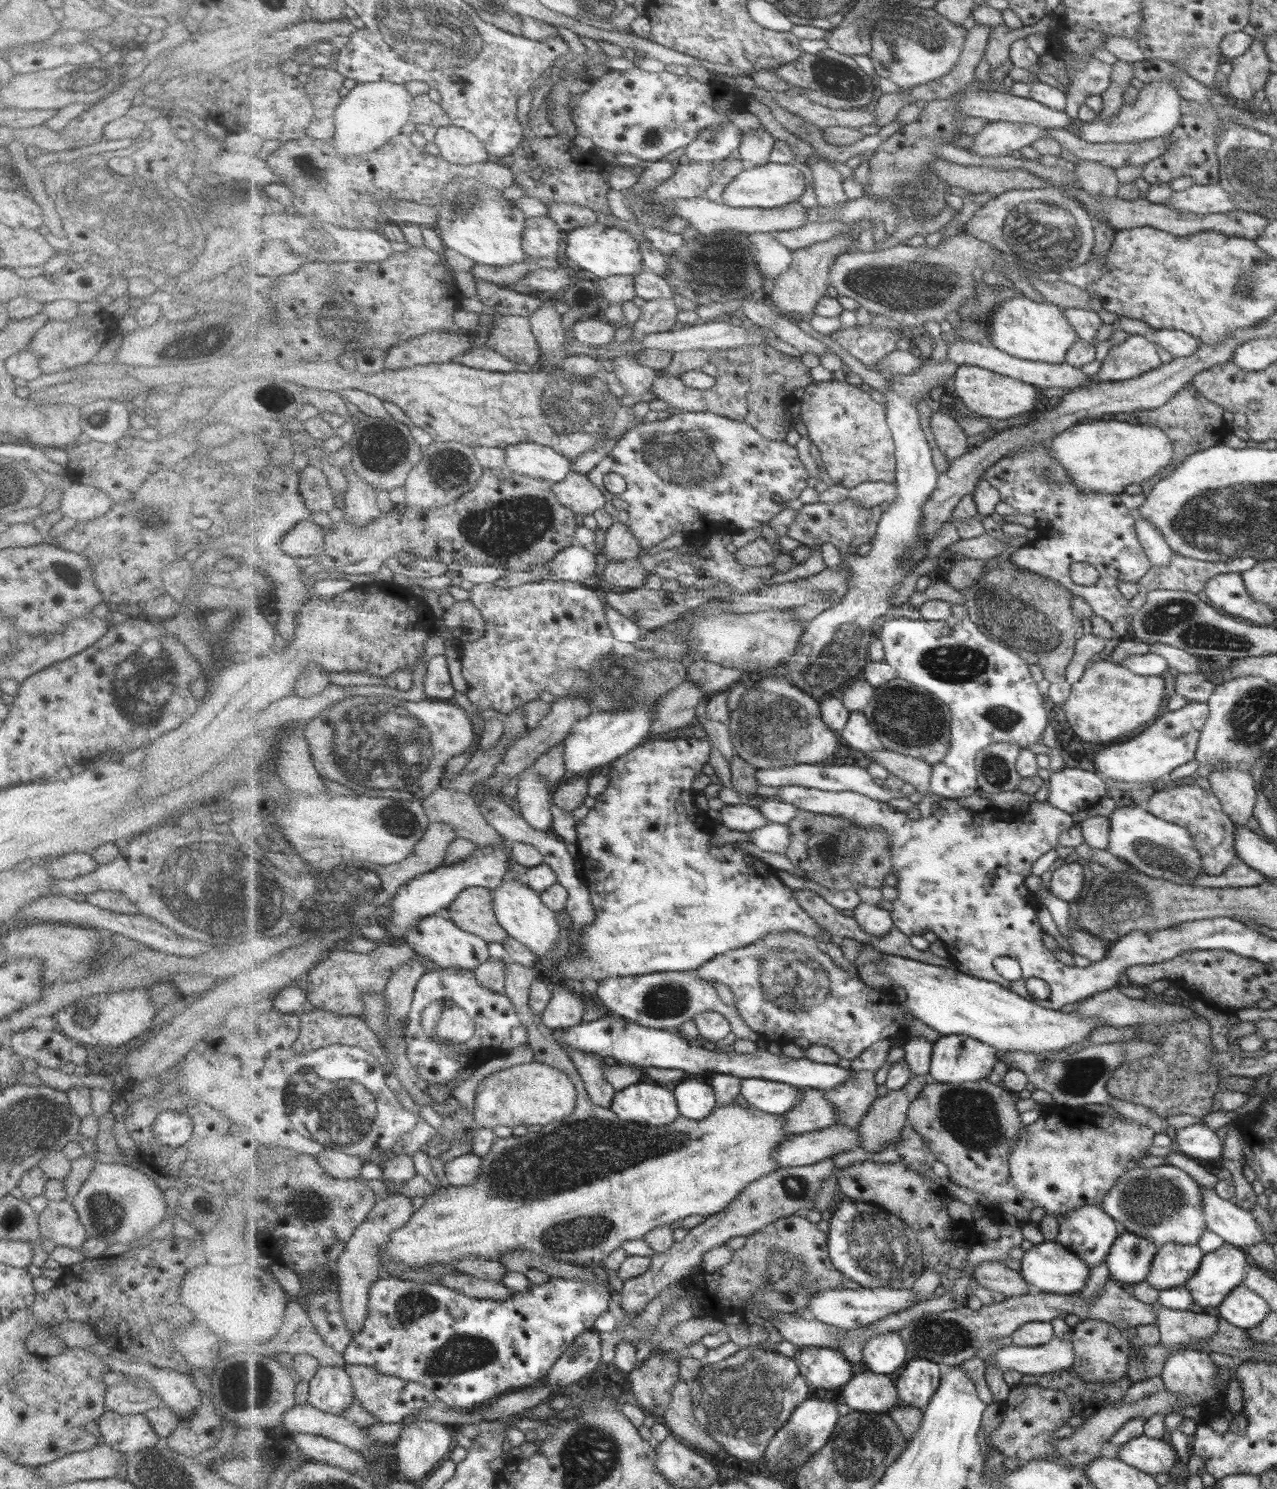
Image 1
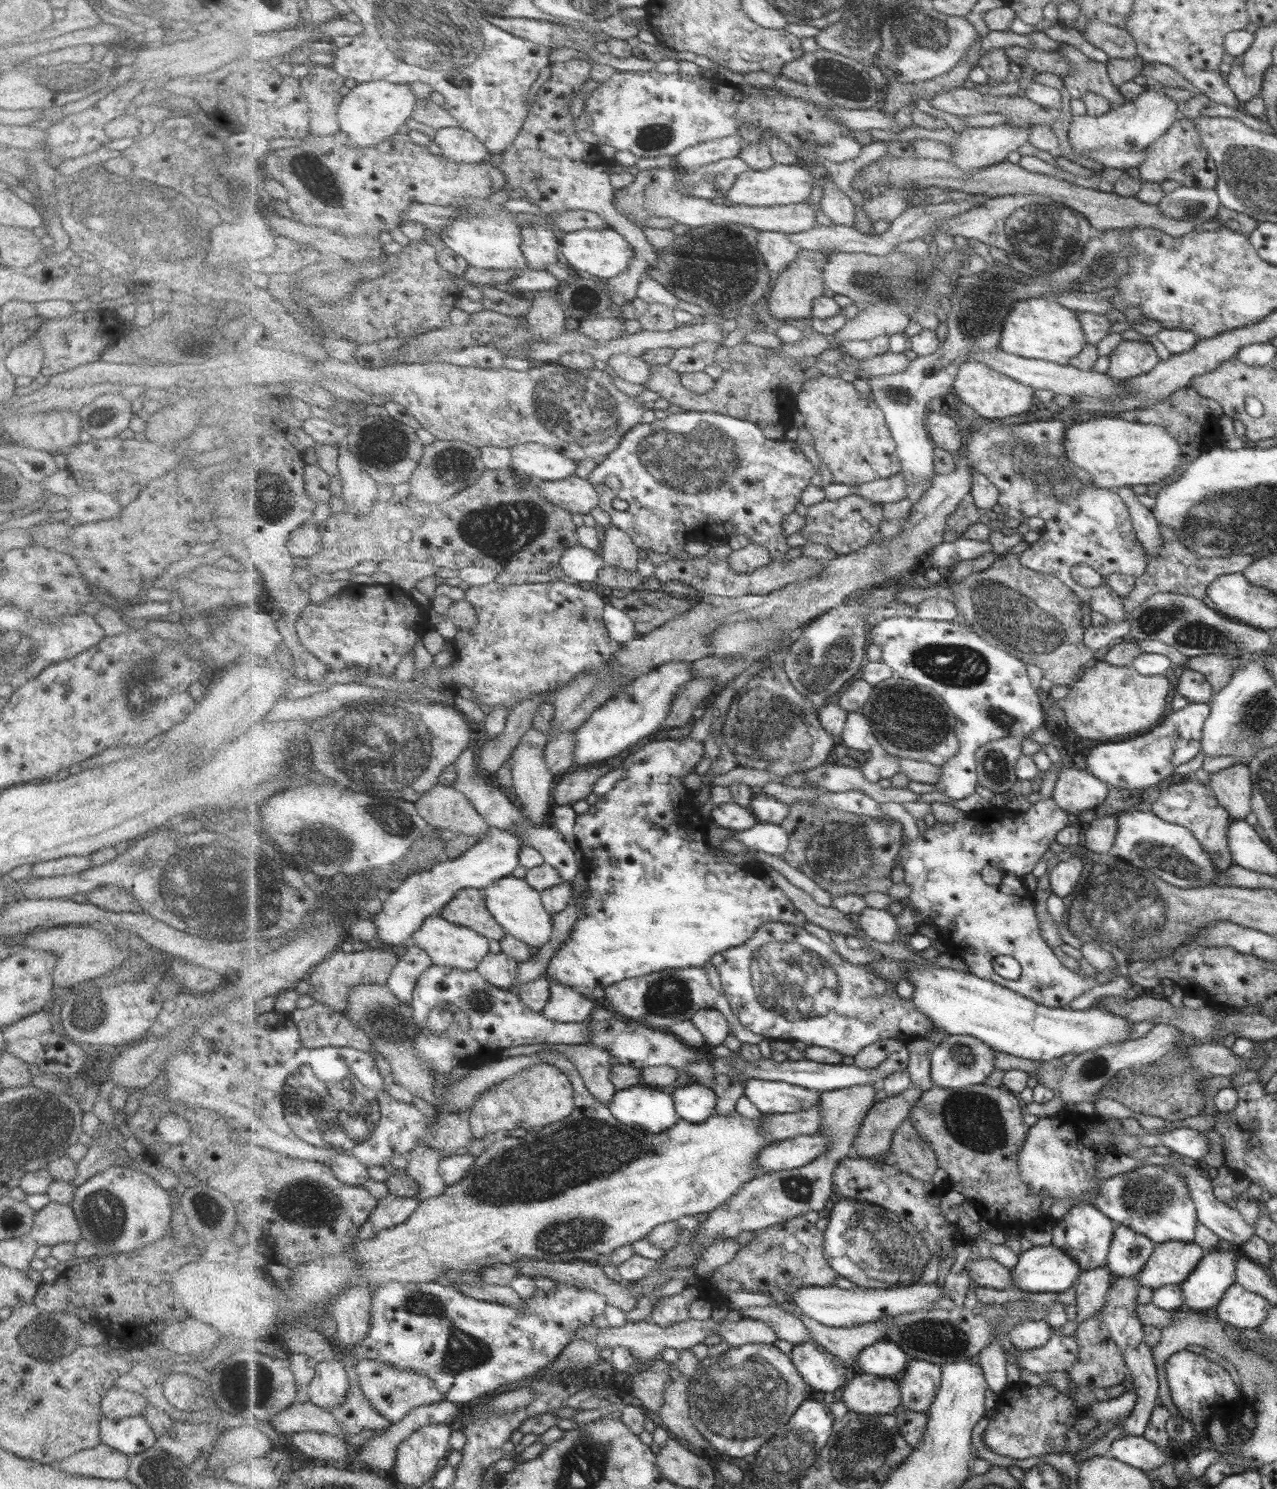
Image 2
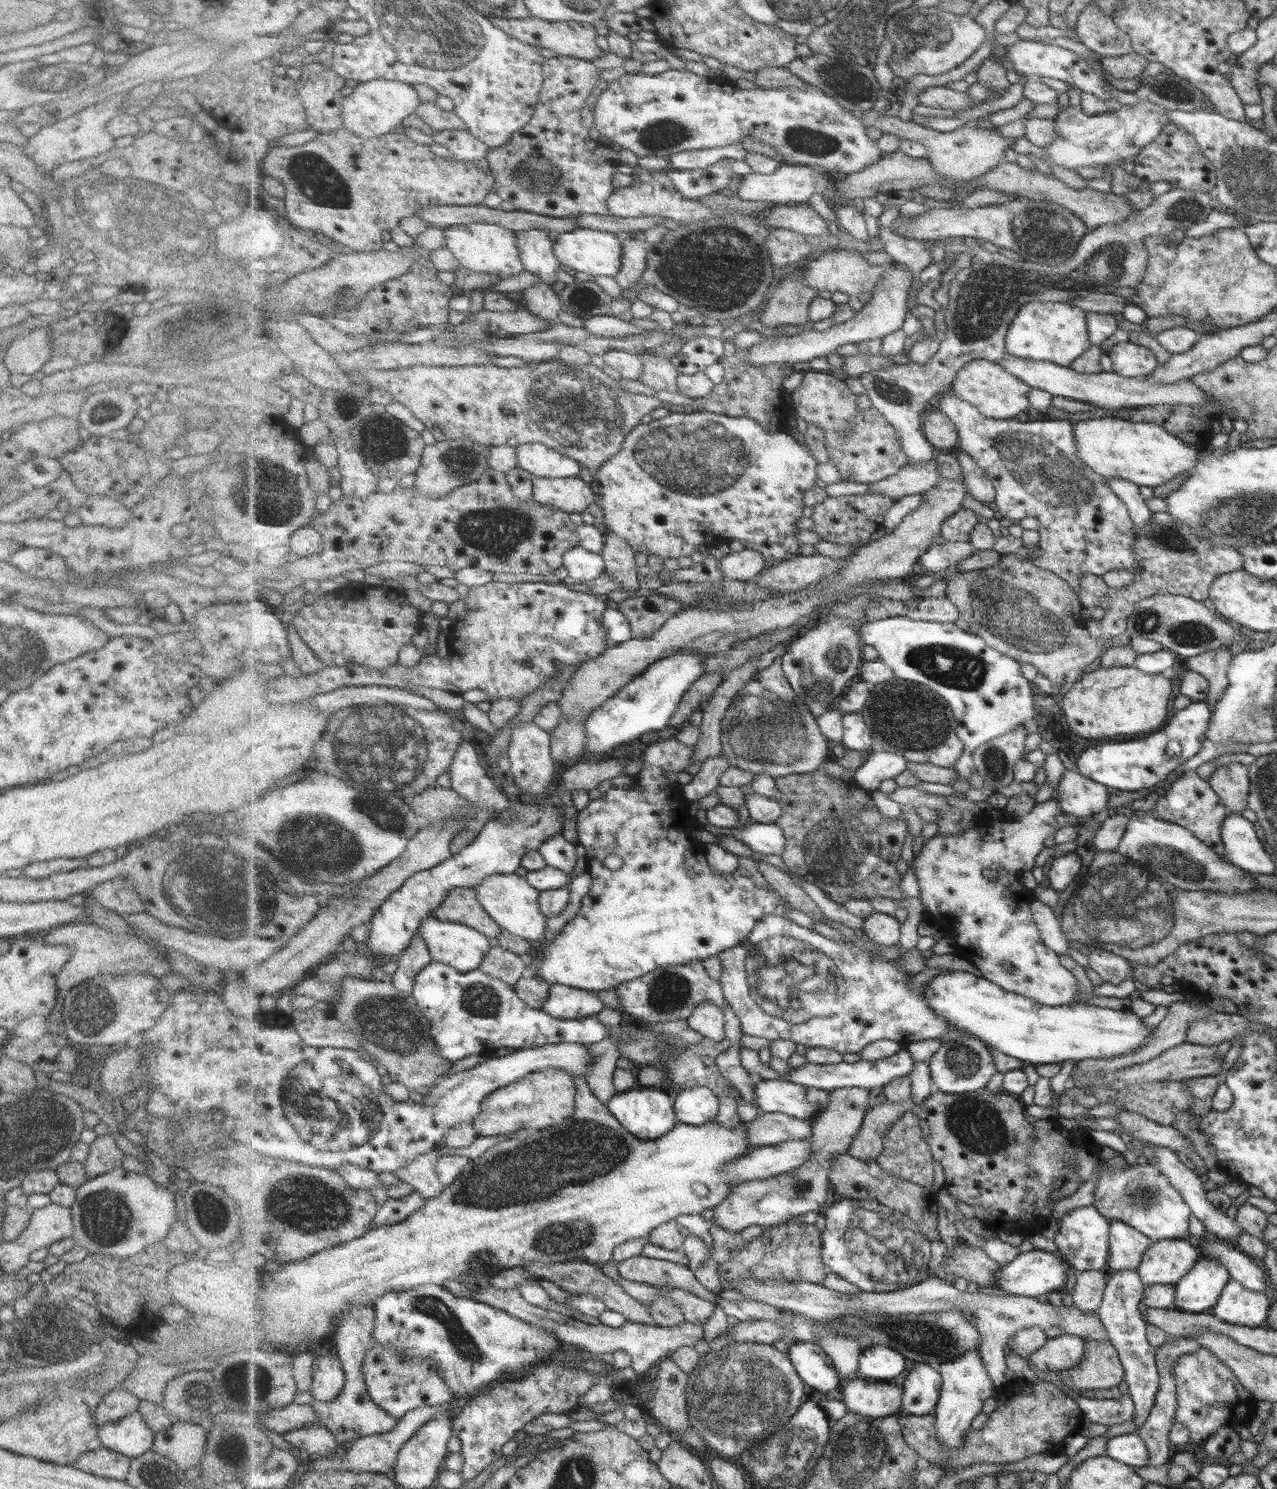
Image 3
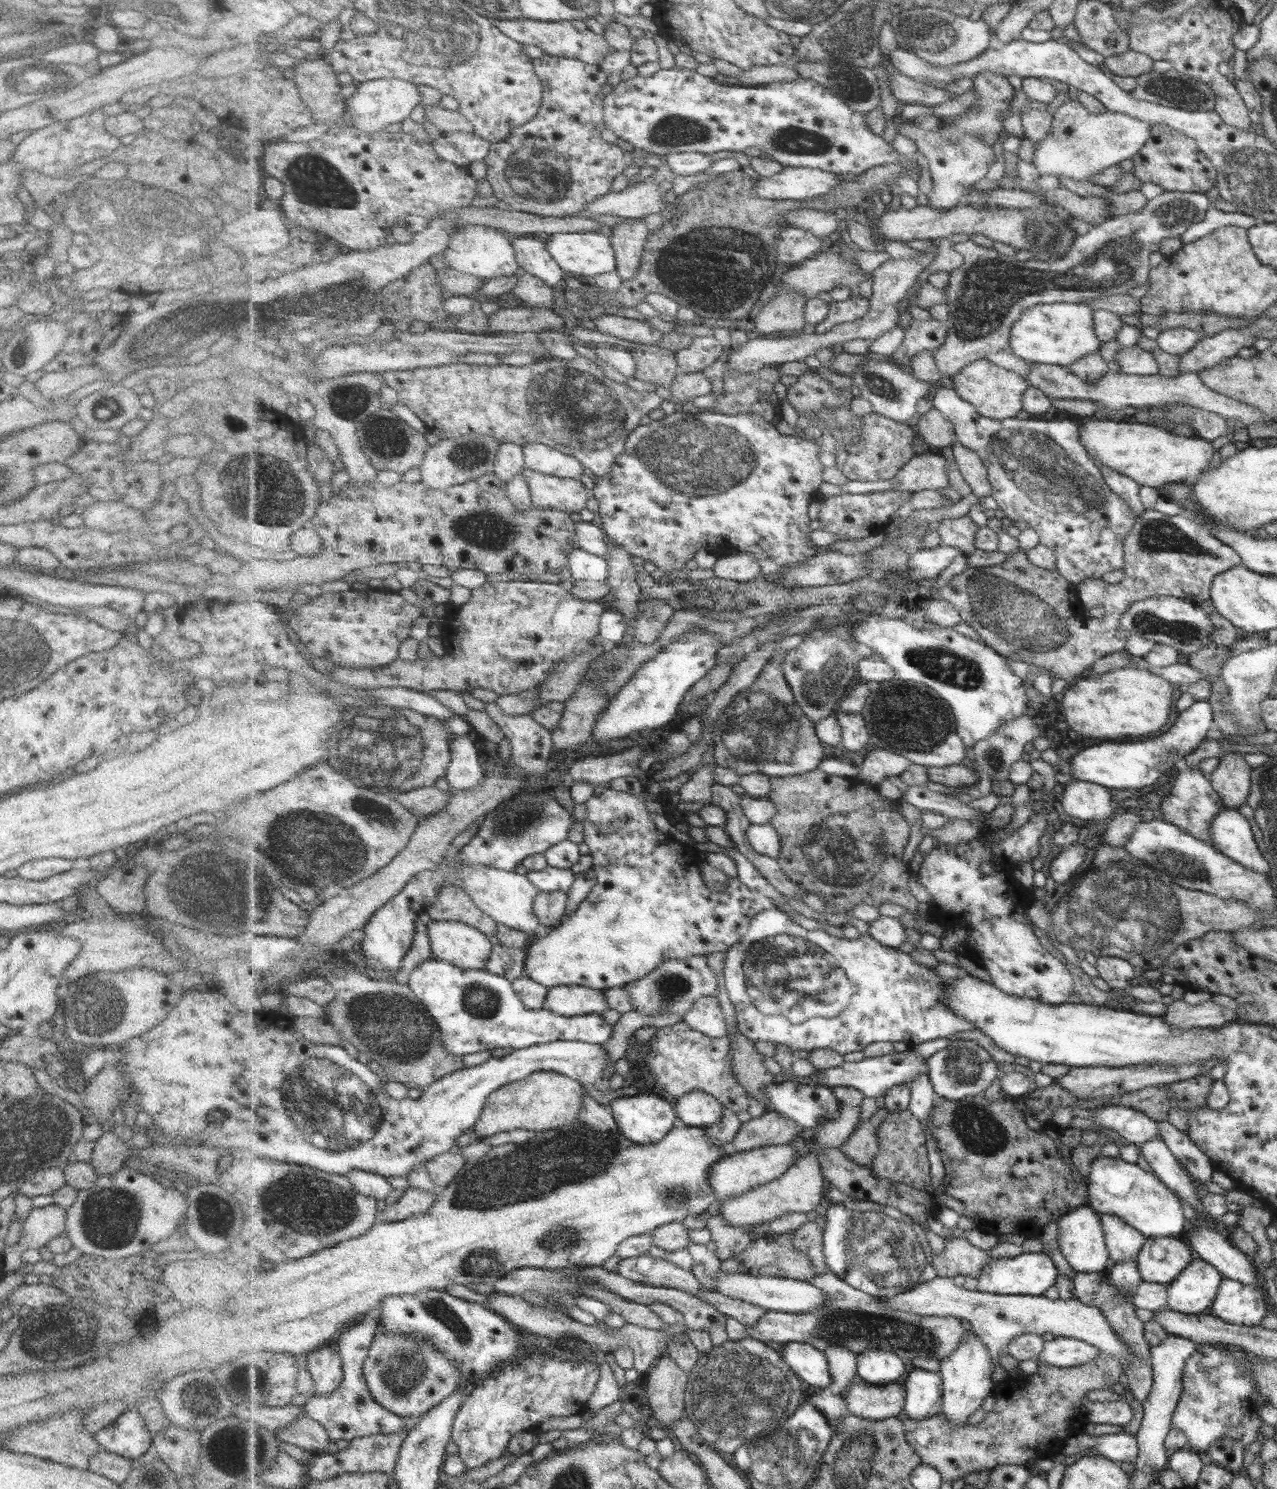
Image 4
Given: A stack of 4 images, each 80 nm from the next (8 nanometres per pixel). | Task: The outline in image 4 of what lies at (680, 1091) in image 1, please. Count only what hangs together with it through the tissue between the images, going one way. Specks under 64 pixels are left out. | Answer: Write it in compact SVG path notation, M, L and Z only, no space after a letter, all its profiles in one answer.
M695 1090L680 1097L676 1108L680 1121L696 1128L709 1128L722 1122L726 1112L723 1102L706 1090Z

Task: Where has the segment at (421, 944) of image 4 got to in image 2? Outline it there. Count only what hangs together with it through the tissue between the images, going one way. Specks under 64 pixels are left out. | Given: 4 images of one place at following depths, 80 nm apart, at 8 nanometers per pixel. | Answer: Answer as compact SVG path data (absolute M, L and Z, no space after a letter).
M412 943L389 978L390 988L404 1002L412 1003L421 975L435 962L427 950Z

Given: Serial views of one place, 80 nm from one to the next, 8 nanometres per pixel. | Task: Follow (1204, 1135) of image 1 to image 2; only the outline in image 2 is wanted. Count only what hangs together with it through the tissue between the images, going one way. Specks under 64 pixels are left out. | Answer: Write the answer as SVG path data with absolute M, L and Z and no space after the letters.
M1190 1128L1159 1129L1157 1136L1162 1140L1162 1150L1179 1155L1179 1157L1193 1158L1200 1162L1210 1147L1202 1132Z

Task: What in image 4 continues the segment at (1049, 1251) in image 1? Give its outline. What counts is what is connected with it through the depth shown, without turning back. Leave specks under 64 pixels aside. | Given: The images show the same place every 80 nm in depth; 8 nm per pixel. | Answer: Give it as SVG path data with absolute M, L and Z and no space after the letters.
M1022 1253L1015 1258L994 1258L984 1268L984 1276L980 1276L977 1290L992 1294L1042 1296L1056 1284L1058 1270L1048 1254Z

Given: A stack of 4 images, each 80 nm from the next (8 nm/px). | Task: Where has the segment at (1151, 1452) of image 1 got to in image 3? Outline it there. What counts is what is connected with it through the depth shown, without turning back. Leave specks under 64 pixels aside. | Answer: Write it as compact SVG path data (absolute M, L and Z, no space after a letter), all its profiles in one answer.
M1138 1432L1121 1434L1106 1442L1106 1454L1128 1466L1146 1466L1149 1456L1147 1445L1143 1443Z

